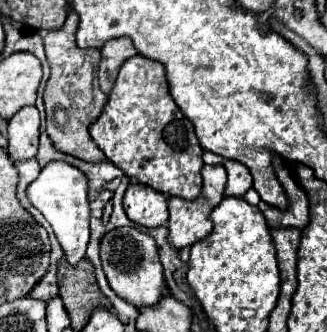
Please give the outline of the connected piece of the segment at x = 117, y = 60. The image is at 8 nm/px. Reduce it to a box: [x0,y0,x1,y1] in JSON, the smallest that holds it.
[98,38,138,94]

